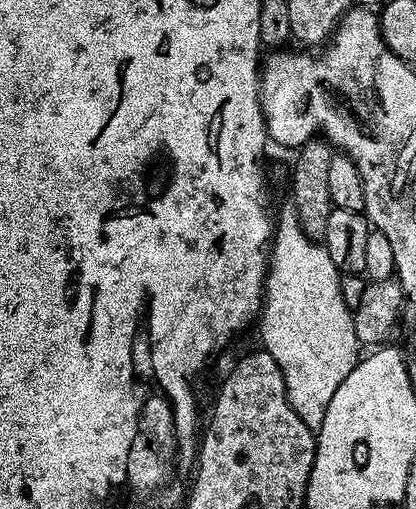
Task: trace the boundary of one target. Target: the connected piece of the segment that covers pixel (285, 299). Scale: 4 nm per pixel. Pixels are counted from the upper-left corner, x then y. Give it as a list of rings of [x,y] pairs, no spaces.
[[[286,198],[283,202],[278,216],[276,215],[276,225],[274,228],[273,245],[270,250],[270,265],[269,272],[265,277],[265,297],[261,307],[261,313],[258,320],[258,327],[260,326],[260,336],[262,338],[263,349],[270,353],[272,358],[276,360],[282,374],[285,378],[285,386],[287,388],[287,396],[289,402],[291,402],[294,410],[299,414],[302,423],[312,432],[319,431],[322,424],[322,420],[325,419],[326,410],[330,406],[332,399],[339,395],[340,386],[344,386],[347,383],[350,372],[354,370],[360,359],[360,341],[357,339],[357,332],[354,330],[354,322],[352,311],[350,309],[342,294],[342,280],[343,275],[340,273],[337,265],[334,264],[334,260],[330,259],[328,250],[324,245],[318,243],[315,240],[309,239],[307,234],[302,228],[300,218],[298,216],[298,206],[296,202],[291,198]]]

